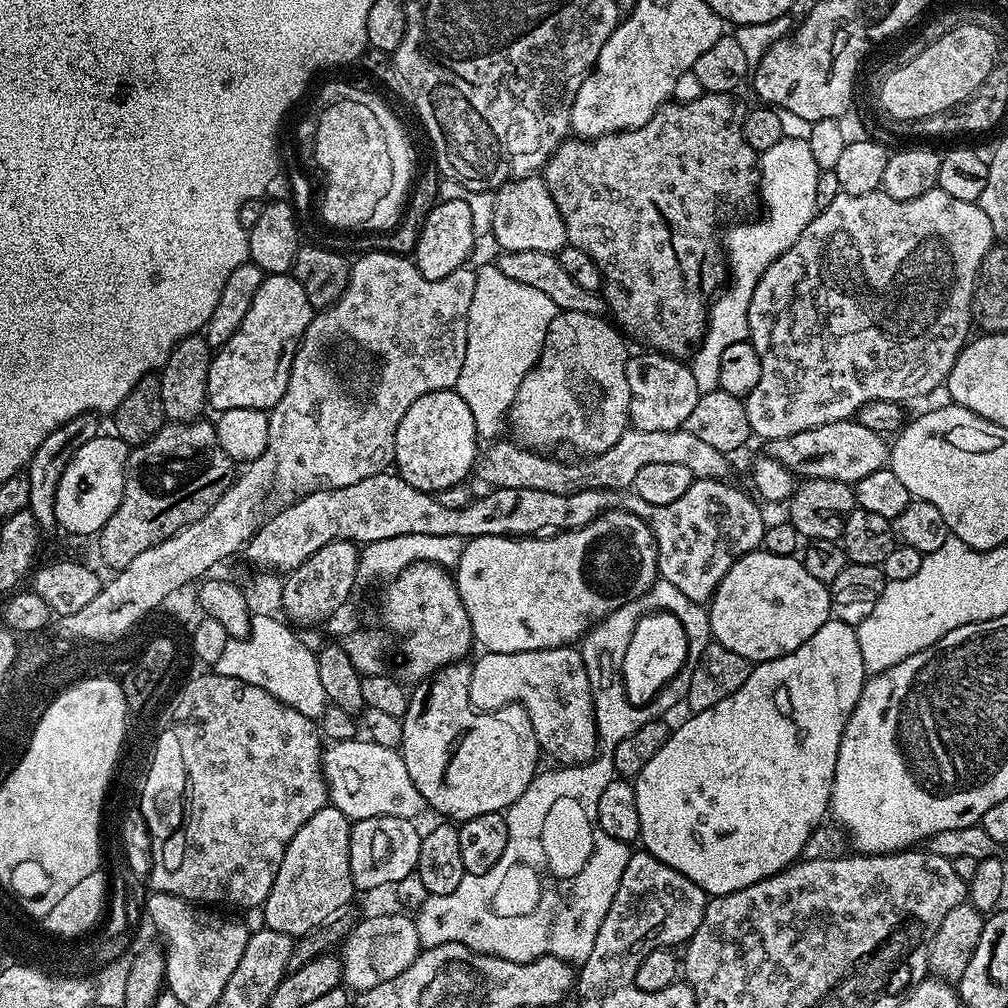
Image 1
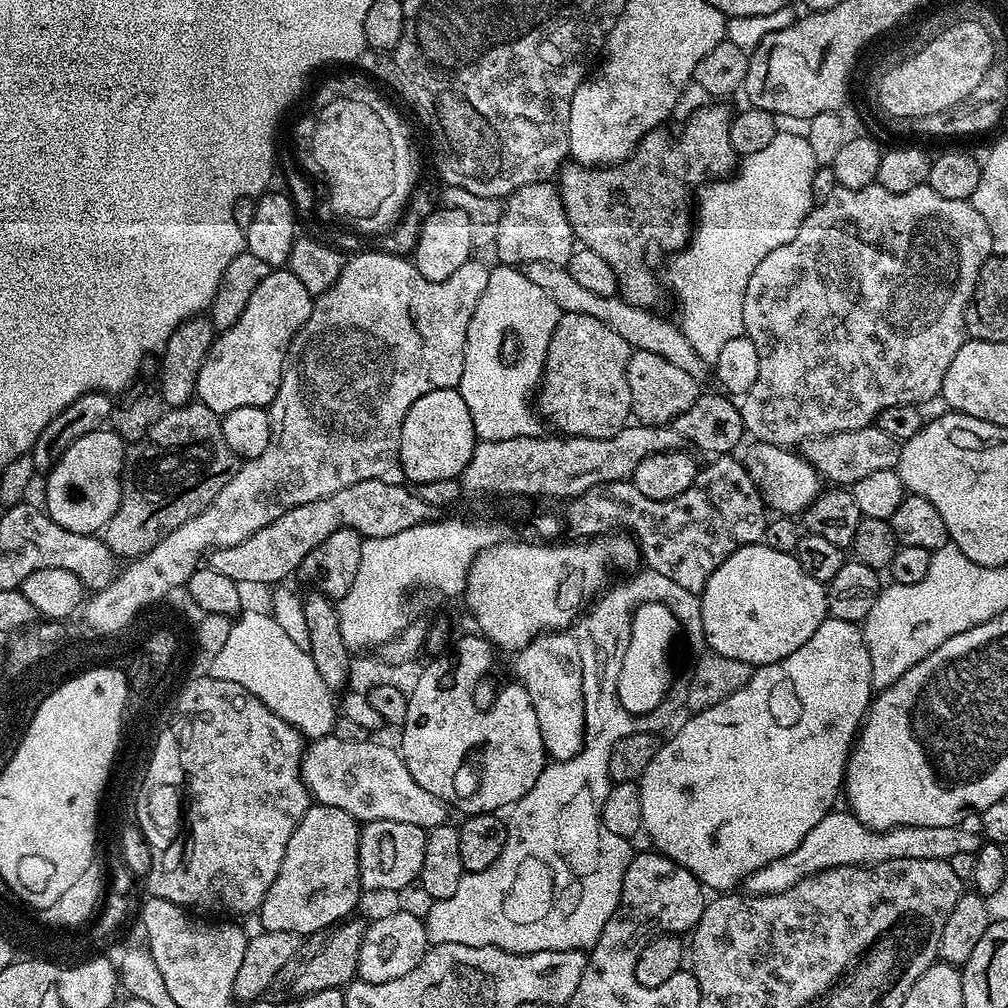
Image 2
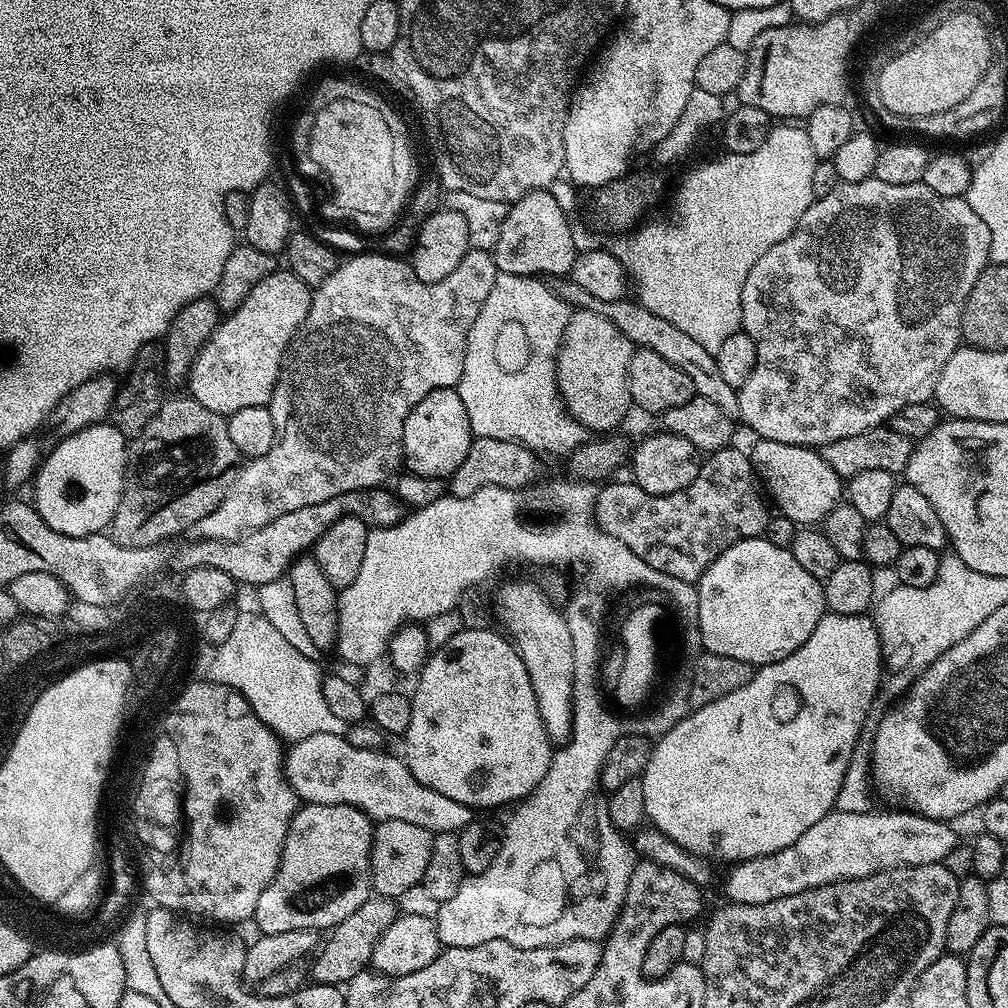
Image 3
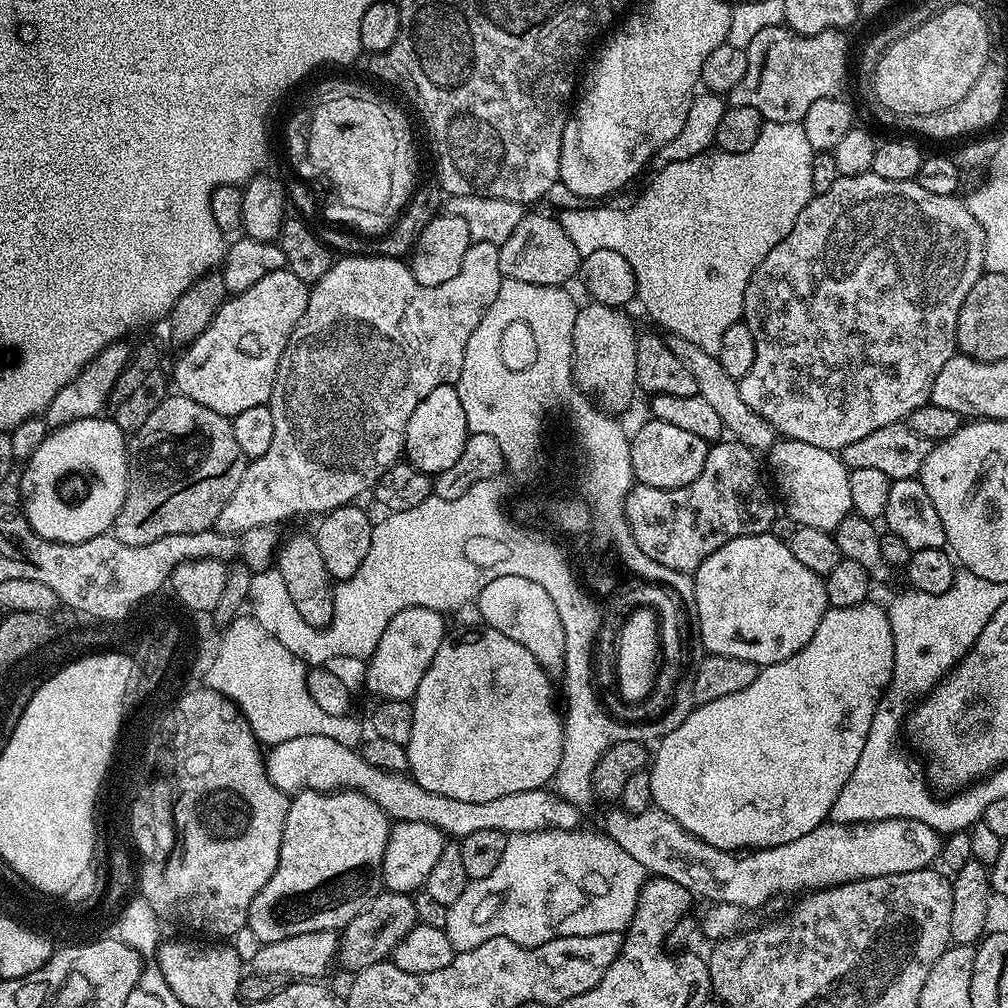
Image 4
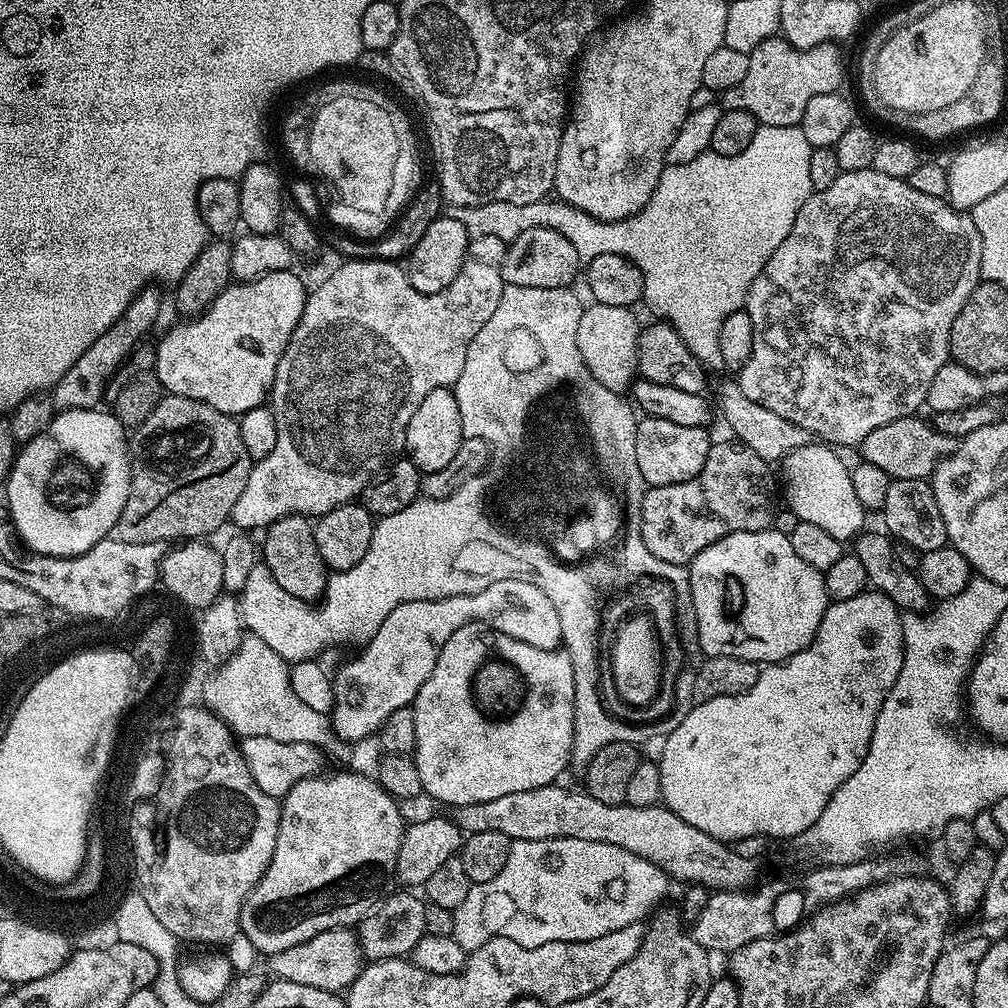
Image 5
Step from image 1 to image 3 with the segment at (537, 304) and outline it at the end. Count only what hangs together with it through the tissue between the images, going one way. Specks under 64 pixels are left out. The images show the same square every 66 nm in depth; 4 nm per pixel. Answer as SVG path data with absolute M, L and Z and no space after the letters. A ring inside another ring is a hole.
M505 272L496 275L490 295L486 302L482 302L482 310L478 310L474 326L470 326L458 391L470 418L473 437L515 440L531 452L567 458L589 439L590 433L568 415L556 388L556 359L570 306L555 290L544 284L547 283L535 276ZM512 302L522 306L528 304L528 314L538 314L542 322L538 326L542 326L540 330L544 330L546 336L536 336L532 320L526 320L524 316L506 320L504 312ZM518 334L522 338L525 360L517 368L507 368L504 365L505 351L510 337Z

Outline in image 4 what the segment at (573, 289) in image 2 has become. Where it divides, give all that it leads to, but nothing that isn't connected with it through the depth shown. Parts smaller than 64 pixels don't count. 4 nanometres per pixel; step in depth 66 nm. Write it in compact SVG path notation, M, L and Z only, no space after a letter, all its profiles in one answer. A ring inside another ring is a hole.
M669 335L667 341L670 350L674 350L674 354L678 354L678 358L682 358L688 365L690 374L694 374L694 382L698 382L698 395L706 398L706 402L717 412L718 418L722 418L725 433L731 434L741 444L753 450L767 450L776 443L778 433L761 416L754 414L754 410L750 410L750 406L746 406L746 402L742 402L740 382L730 378L730 374L726 374L726 370L722 370L719 355L686 342L686 338Z

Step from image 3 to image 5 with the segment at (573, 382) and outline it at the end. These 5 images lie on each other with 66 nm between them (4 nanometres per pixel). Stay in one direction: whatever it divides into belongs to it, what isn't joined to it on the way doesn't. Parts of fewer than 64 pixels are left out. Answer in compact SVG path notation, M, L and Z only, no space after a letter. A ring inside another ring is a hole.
M589 303L578 322L578 350L582 350L582 362L590 374L602 386L624 394L631 389L638 376L636 351L640 337L641 321L636 321L635 311L622 306L606 306Z

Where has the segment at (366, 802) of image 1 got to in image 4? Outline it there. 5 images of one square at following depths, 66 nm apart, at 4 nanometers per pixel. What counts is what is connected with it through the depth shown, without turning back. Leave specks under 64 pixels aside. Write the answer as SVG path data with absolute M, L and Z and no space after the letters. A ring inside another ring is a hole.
M311 735L271 745L266 752L266 763L270 782L278 786L278 790L289 794L304 792L307 788L315 792L359 792L375 802L393 821L426 822L426 826L438 826L448 838L463 838L477 830L502 830L515 834L541 832L547 828L571 831L581 825L581 809L560 799L552 790L522 790L522 794L505 794L491 802L462 802L459 798L446 798L446 794L422 790L411 775L375 768L356 748L340 745L333 738Z

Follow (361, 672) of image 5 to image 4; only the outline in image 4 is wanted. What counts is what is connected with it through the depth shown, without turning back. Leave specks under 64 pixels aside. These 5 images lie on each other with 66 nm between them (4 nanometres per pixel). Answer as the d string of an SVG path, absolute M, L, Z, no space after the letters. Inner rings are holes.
M411 608L394 614L374 654L367 661L368 688L376 698L411 701L418 690L418 682L422 682L422 674L426 674L430 662L434 662L434 654L438 654L438 646L442 646L446 638L444 620L445 613L425 608Z

